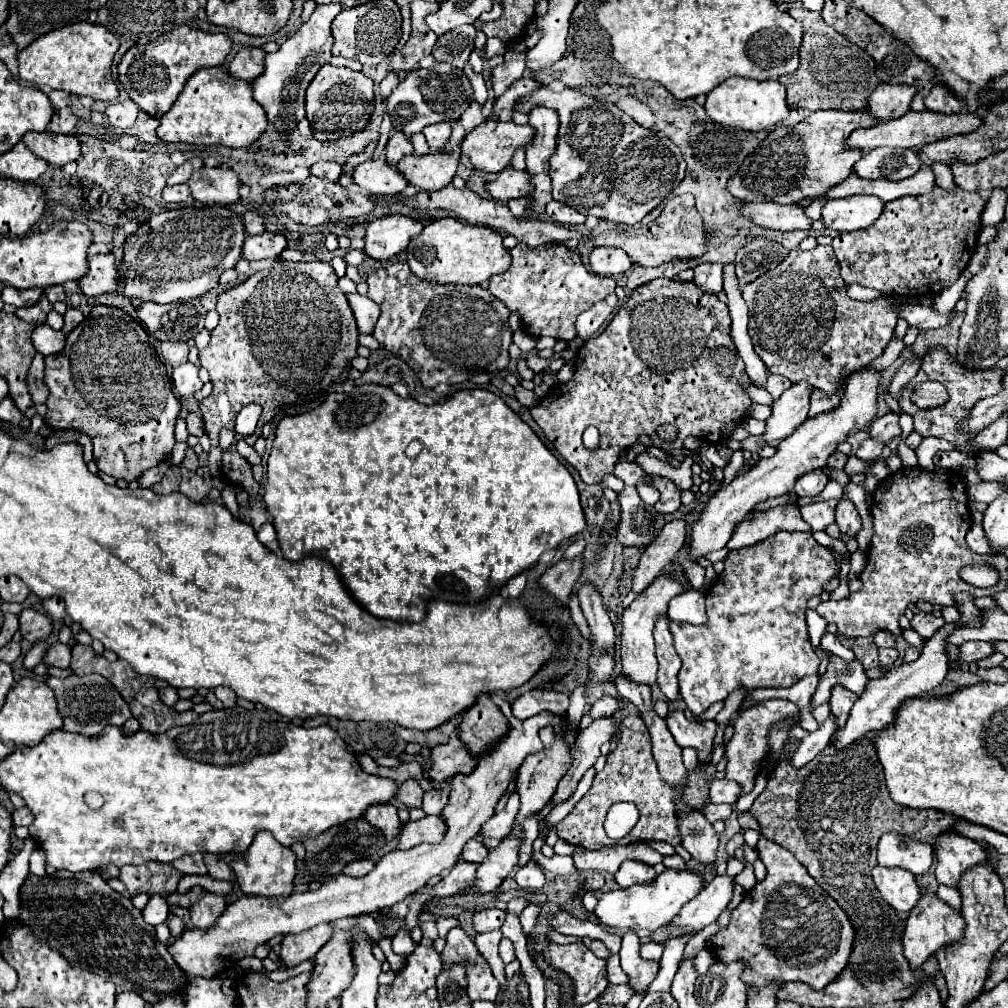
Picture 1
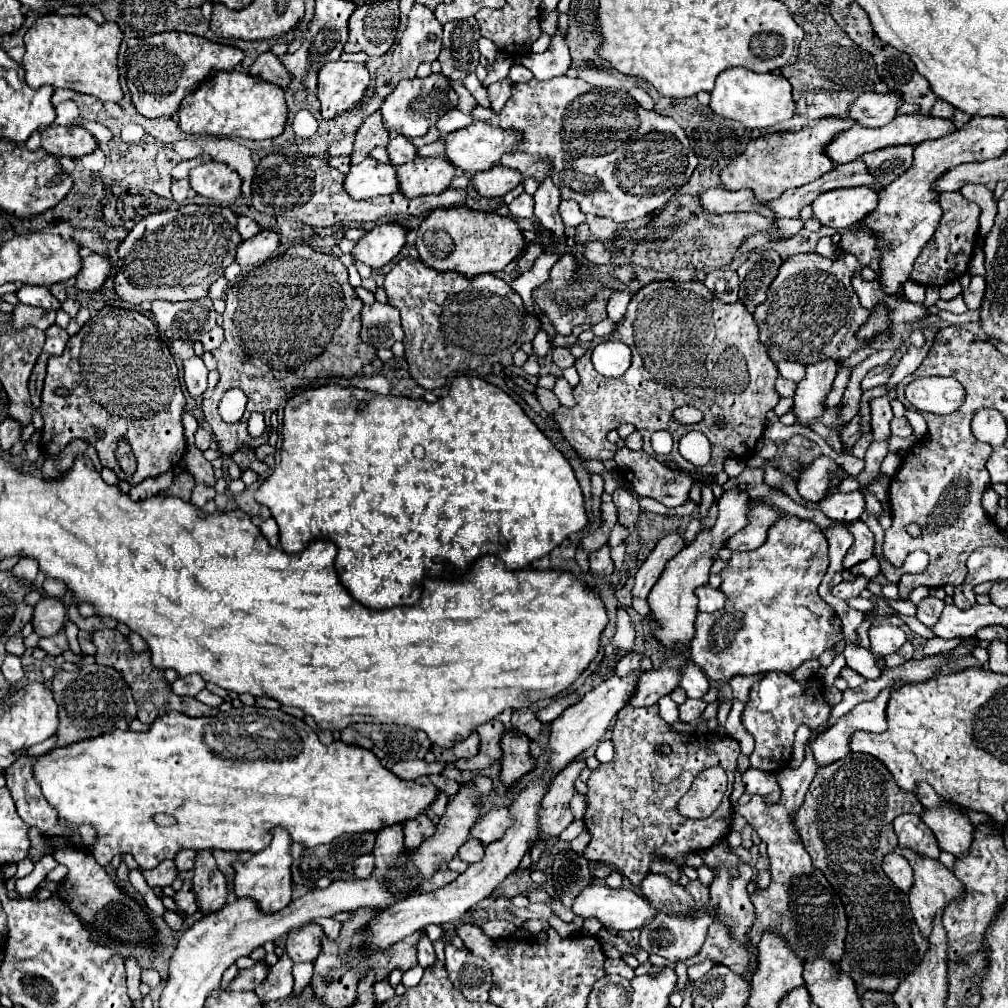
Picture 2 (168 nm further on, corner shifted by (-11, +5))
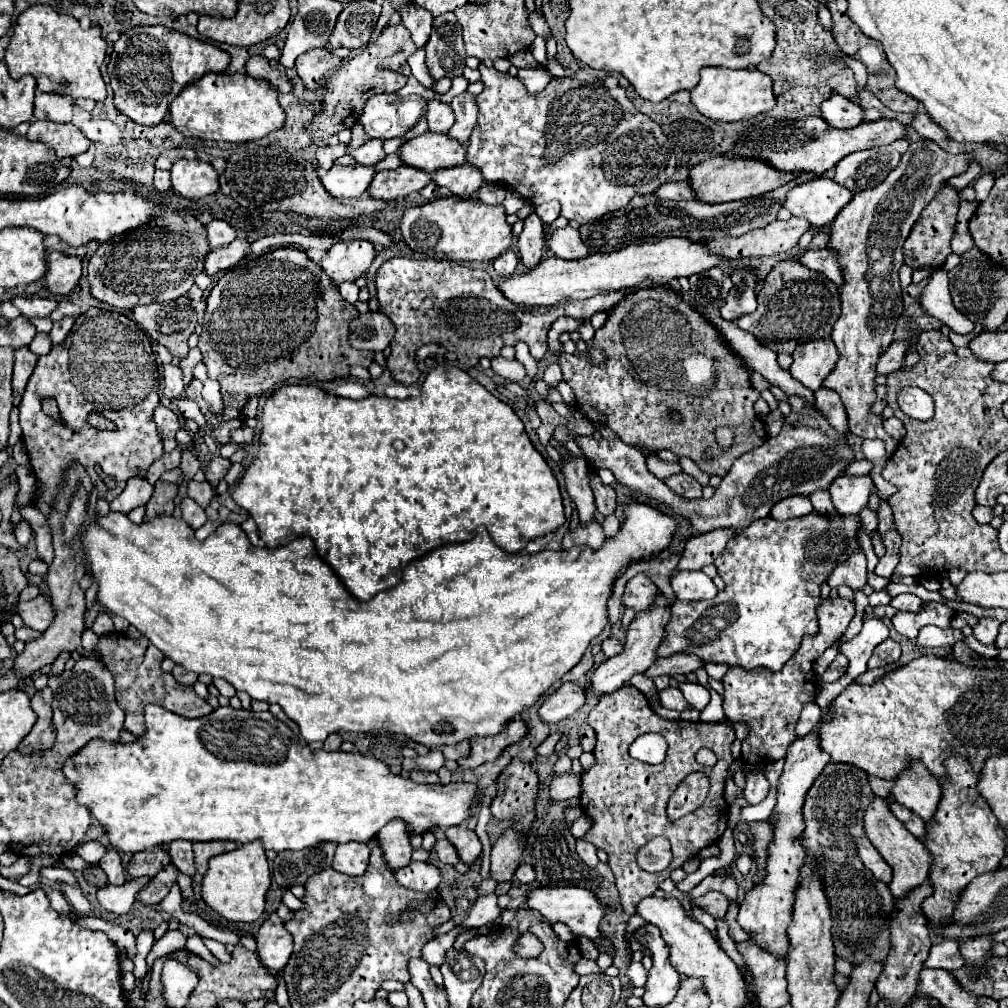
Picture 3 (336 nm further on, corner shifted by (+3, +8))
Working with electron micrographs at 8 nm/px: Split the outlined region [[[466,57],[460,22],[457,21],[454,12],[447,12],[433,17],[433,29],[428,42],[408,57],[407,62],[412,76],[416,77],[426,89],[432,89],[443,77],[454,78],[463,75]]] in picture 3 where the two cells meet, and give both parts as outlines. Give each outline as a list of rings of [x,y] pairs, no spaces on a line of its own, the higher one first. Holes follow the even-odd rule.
[[[454,12],[433,17],[433,29],[423,48],[426,64],[436,80],[463,75],[467,55],[461,25]]]
[[[418,48],[415,54],[408,57],[408,66],[410,66],[412,76],[426,89],[432,89],[438,80],[431,74],[430,68],[425,61],[424,48]]]

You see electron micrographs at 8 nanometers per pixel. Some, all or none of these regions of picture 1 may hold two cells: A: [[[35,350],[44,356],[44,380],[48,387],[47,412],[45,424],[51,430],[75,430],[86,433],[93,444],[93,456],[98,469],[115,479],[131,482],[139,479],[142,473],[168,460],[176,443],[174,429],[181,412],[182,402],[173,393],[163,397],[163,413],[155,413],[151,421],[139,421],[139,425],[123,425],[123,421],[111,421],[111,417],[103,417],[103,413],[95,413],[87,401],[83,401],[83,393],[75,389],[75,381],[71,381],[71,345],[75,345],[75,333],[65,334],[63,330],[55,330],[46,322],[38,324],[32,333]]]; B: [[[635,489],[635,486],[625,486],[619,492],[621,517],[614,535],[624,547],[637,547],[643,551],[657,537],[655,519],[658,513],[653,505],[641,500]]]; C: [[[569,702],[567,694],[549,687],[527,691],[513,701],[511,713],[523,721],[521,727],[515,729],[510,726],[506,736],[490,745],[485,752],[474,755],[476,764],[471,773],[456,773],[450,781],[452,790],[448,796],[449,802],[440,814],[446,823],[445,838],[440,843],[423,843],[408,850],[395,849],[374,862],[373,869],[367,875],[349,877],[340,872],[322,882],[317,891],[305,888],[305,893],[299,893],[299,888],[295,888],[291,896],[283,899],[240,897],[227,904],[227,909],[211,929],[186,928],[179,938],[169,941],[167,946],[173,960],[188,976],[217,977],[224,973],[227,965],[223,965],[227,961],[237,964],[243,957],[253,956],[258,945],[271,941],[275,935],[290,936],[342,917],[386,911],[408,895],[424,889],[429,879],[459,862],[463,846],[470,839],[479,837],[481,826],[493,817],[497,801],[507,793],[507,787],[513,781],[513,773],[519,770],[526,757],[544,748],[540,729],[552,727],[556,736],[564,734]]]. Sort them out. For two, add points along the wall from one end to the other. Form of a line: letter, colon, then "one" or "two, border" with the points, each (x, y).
A: two, border (67, 334), (64, 346), (59, 352), (44, 356)
B: one
C: two, border (565, 714), (541, 711), (522, 720)

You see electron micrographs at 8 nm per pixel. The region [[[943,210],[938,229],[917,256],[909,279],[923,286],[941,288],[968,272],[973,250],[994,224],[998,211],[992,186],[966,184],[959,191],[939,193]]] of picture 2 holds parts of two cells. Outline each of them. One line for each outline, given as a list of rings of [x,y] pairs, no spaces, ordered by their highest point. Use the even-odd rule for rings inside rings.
[[[966,184],[959,191],[964,198],[971,200],[980,208],[978,240],[982,241],[986,237],[986,233],[992,228],[998,211],[992,186]]]
[[[960,191],[939,193],[943,210],[938,229],[917,256],[909,279],[923,286],[941,288],[968,272],[975,245],[978,243],[980,208],[962,196]]]

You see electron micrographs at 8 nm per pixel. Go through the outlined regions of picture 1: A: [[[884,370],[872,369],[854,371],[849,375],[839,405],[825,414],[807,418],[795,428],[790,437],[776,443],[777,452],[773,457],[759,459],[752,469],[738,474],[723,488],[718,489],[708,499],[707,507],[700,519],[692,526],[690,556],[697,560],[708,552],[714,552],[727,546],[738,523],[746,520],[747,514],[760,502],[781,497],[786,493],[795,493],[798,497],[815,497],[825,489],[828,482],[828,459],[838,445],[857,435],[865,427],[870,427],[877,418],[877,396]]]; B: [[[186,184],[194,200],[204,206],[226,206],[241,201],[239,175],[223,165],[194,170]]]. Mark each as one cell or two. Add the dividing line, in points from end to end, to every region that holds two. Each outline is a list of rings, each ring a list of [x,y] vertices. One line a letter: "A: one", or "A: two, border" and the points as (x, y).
A: two, border (826, 469), (821, 467), (805, 472), (794, 482), (793, 491)
B: one

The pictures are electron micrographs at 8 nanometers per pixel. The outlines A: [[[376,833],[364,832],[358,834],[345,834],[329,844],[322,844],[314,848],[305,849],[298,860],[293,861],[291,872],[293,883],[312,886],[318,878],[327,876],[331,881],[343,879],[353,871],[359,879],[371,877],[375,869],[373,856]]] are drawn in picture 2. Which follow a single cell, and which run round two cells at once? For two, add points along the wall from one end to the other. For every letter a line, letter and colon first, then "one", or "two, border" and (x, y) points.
A: two, border (372, 853), (366, 852), (360, 855), (352, 863), (353, 870)

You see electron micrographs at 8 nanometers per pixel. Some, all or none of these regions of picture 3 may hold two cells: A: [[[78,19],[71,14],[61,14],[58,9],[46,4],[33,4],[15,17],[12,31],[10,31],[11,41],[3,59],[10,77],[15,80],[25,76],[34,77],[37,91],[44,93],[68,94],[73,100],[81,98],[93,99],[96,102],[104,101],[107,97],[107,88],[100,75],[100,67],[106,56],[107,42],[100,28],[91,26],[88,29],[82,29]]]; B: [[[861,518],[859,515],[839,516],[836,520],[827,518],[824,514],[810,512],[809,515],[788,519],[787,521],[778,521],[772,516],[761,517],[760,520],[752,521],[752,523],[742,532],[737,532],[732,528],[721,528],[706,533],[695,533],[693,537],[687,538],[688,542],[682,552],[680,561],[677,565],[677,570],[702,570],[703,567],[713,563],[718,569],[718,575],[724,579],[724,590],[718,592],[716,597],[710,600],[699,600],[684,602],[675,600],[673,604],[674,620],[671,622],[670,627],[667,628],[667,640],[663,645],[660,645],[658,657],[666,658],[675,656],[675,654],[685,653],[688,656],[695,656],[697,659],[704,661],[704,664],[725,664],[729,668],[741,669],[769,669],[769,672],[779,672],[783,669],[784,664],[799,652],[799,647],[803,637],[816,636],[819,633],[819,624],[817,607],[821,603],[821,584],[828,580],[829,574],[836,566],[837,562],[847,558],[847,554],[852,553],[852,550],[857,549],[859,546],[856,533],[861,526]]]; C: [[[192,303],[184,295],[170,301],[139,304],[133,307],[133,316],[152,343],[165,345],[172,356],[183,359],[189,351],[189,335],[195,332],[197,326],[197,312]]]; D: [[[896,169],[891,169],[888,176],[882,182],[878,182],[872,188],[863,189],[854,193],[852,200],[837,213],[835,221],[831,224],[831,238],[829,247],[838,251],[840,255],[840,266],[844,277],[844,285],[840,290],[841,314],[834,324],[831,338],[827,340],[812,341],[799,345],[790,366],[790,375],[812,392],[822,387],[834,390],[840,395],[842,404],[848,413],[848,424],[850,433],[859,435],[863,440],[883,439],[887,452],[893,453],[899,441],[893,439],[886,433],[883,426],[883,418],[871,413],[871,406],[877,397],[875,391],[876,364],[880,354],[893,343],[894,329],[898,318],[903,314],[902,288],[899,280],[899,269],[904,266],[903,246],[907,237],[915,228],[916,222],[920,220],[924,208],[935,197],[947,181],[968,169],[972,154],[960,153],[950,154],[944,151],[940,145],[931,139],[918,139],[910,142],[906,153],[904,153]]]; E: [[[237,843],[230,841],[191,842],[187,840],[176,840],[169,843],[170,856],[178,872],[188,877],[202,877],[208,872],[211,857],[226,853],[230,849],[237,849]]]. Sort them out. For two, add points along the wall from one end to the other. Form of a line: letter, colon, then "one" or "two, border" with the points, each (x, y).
A: one
B: two, border (737, 532), (727, 542), (723, 551), (713, 562)
C: one
D: two, border (831, 338), (838, 356), (834, 366), (823, 379), (823, 386)
E: two, border (193, 842), (193, 862), (197, 874)

